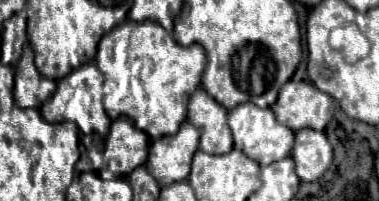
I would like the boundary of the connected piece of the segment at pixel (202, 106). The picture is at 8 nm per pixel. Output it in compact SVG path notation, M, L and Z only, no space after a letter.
M198 88L188 102L188 120L200 130L200 150L226 154L232 150L232 132L226 122L228 110L222 108L206 90Z

